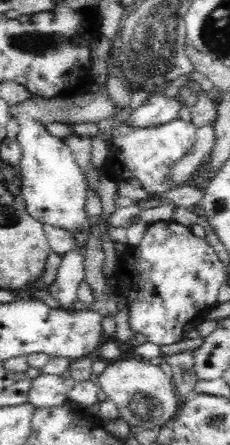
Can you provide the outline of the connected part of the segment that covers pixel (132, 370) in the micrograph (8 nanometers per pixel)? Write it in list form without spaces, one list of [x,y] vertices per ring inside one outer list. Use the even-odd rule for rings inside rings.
[[[122,356],[108,362],[99,374],[97,385],[106,393],[107,399],[117,405],[119,417],[130,426],[161,428],[162,425],[171,423],[179,411],[173,380],[166,377],[160,366],[150,364],[146,359],[127,359]]]

